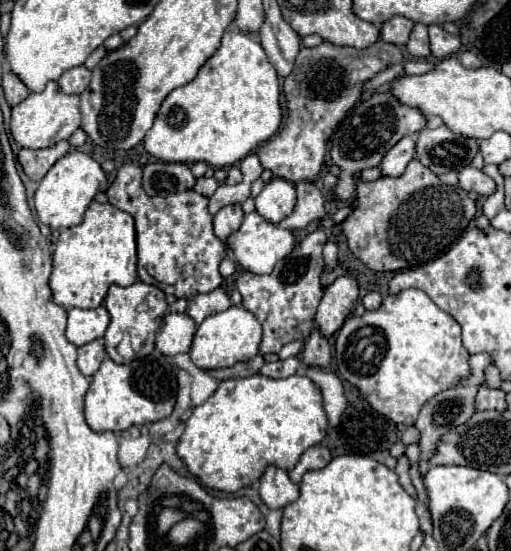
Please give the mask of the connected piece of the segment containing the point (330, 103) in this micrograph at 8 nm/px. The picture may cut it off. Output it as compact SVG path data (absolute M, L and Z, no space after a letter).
M378 40L374 46L370 48L364 48L364 50L356 50L356 48L338 48L338 46L332 46L328 42L322 42L320 46L316 48L300 48L298 52L298 58L294 62L294 70L282 80L282 92L284 92L284 98L286 98L286 110L288 110L288 116L280 128L278 134L274 134L274 138L266 140L262 144L262 148L256 150L258 158L260 158L260 164L262 168L268 168L274 176L280 176L284 180L290 180L296 188L296 194L298 194L298 202L296 202L296 208L290 216L286 216L278 226L282 228L288 228L288 230L300 230L300 228L306 228L310 222L314 220L320 220L320 218L328 217L336 224L342 223L352 212L349 206L343 207L343 220L339 220L339 217L333 217L328 215L326 208L324 208L324 196L320 192L320 188L312 182L312 178L318 178L320 170L322 170L322 164L324 164L324 156L326 156L326 144L328 144L328 138L332 136L334 128L340 124L340 120L346 116L346 112L358 102L358 98L362 96L362 88L368 80L372 80L378 72L386 70L388 66L394 66L402 62L402 52L398 50L398 46L394 44L388 44L388 42L382 42Z

